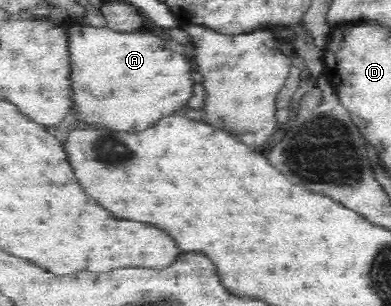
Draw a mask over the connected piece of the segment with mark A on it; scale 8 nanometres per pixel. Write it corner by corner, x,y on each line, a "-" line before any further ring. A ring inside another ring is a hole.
87,23
72,25
67,30
69,33
69,59
71,59
71,74
69,75
72,85
71,111
75,112
80,122
86,121
86,124
94,123
96,127
106,127
106,129
114,129
114,131
144,131
144,129
148,129
152,123
159,121
162,117
169,117
175,113
184,113
184,111
188,109
188,102
192,97
195,84
192,80
192,73
195,71
194,63
192,58
186,54
172,51
172,49
168,47
168,44
166,44
168,38
162,38
159,34
151,33
145,29
122,33
111,30
106,26
92,27

